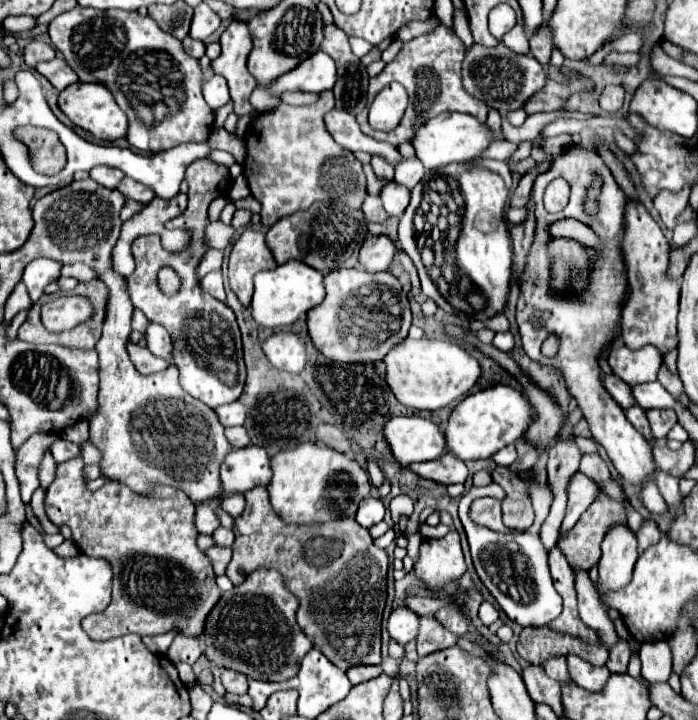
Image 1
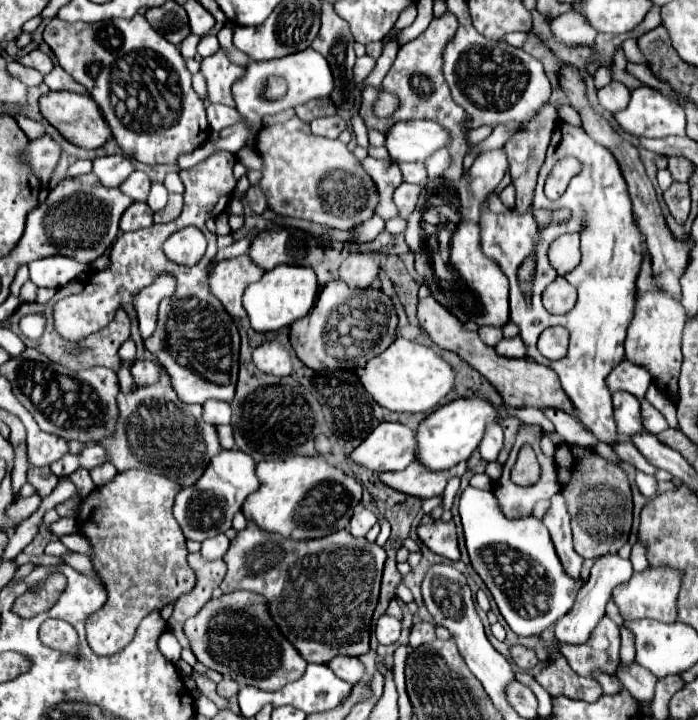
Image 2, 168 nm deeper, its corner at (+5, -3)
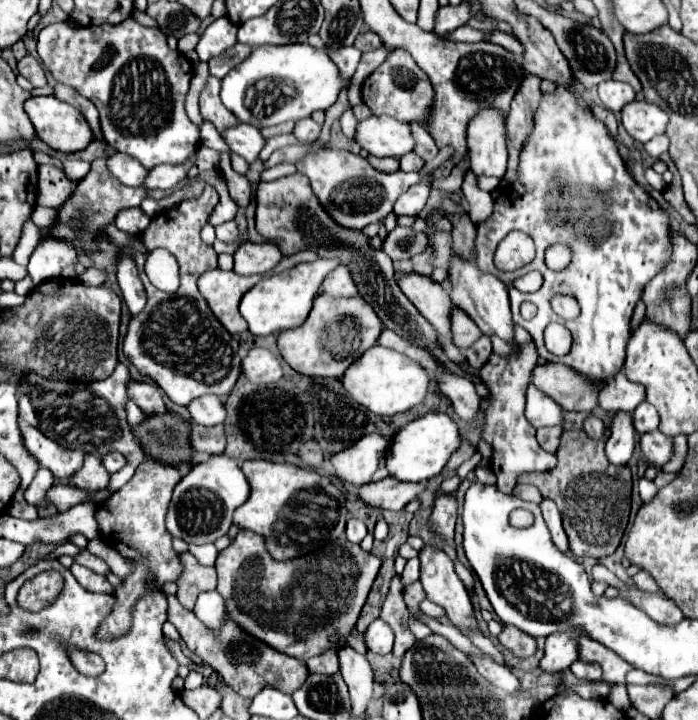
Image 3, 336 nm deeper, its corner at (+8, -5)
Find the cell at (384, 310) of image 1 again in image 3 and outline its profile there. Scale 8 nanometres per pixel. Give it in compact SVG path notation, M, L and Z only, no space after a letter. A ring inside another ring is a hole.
M318 295L308 319L296 327L278 335L278 349L284 361L298 373L308 377L342 377L344 371L372 349L384 329L384 323L374 309L360 297L334 299L330 295Z

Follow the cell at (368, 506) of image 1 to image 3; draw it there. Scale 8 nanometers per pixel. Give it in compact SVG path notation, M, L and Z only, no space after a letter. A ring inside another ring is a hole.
M350 519L348 521L348 525L346 525L346 537L348 537L348 541L360 543L366 537L366 533L368 533L368 529L366 529L364 521L360 521L360 519Z

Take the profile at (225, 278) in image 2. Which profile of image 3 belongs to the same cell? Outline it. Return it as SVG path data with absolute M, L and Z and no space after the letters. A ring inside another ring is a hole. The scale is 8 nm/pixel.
M212 269L206 271L198 279L200 293L212 307L214 315L224 323L224 327L230 333L242 333L246 331L246 321L238 311L242 295L256 283L260 281L258 275L244 277L234 271L222 271L222 269Z

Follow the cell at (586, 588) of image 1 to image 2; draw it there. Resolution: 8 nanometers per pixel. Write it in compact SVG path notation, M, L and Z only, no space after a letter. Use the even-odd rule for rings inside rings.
M557 493L555 497L551 497L551 507L549 511L545 513L543 517L543 523L545 527L549 529L549 535L555 543L555 549L557 549L557 555L565 567L565 571L573 577L577 577L581 573L581 563L583 563L583 557L579 557L573 549L573 543L571 543L571 525L569 525L569 513L567 513L567 507L565 507L565 501L563 497Z

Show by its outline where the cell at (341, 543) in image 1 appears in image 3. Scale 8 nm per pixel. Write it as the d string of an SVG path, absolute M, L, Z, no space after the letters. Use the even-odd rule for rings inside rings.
M242 529L234 543L220 551L216 565L216 591L224 597L228 615L242 623L250 635L256 635L290 657L306 661L338 649L348 641L382 559L364 551L360 545L348 543L346 537L338 537L314 553L276 561L260 535ZM332 637L338 637L338 641L332 641Z

